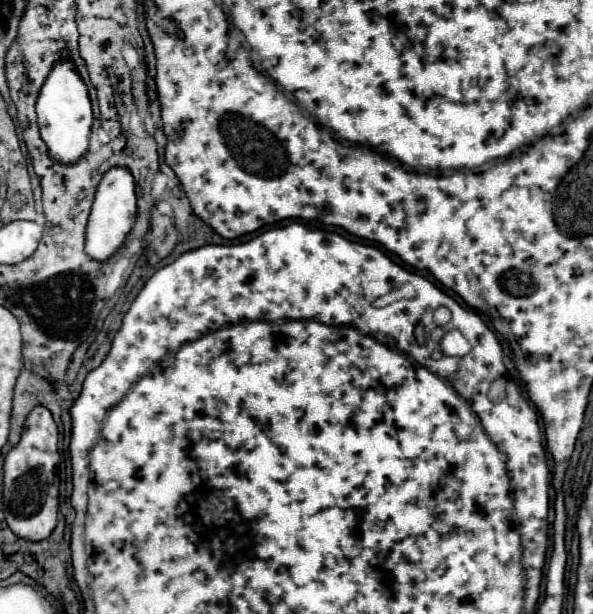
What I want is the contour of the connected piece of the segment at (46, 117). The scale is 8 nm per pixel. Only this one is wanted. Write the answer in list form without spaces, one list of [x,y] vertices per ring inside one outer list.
[[[63,57],[53,63],[49,77],[45,79],[39,97],[37,97],[37,117],[39,131],[43,141],[47,143],[49,155],[59,163],[75,163],[81,155],[87,153],[91,123],[93,123],[93,107],[89,99],[89,91],[73,59]]]

